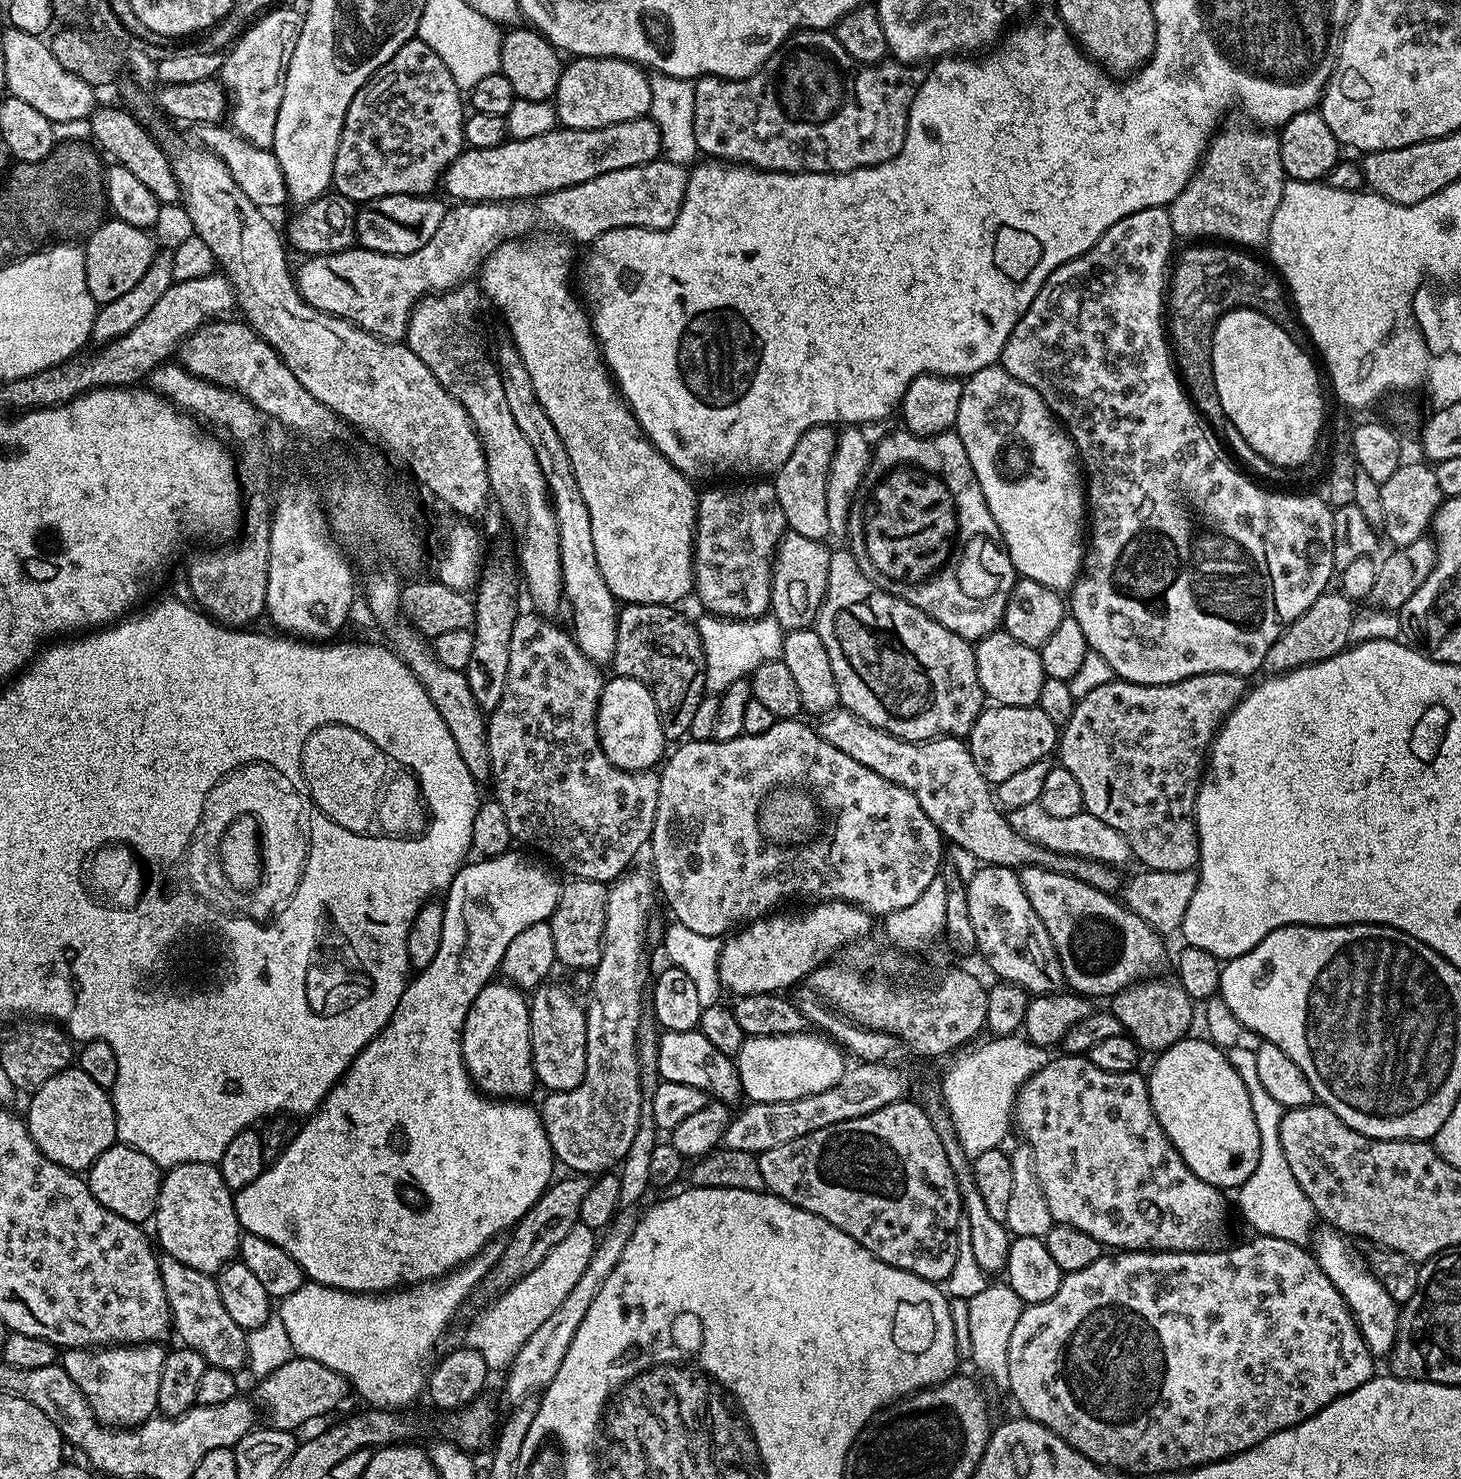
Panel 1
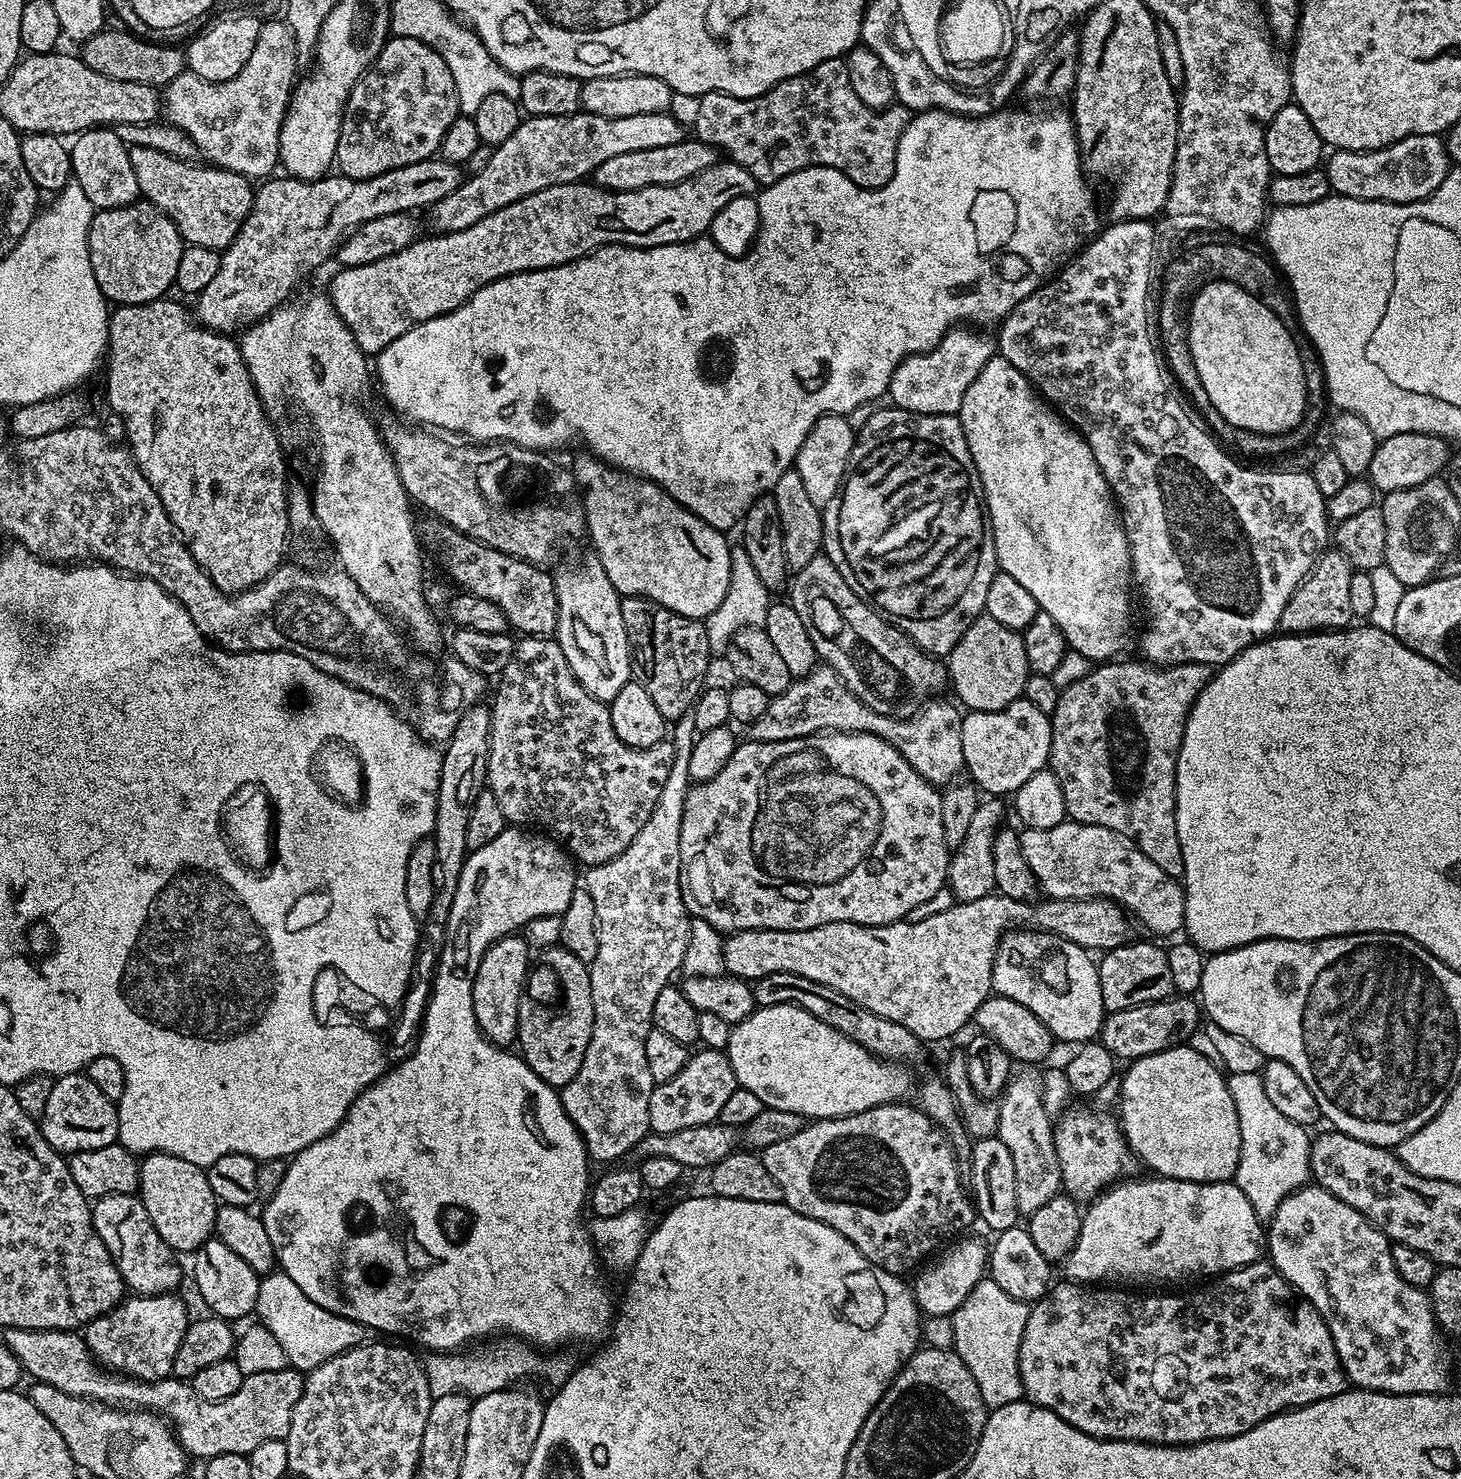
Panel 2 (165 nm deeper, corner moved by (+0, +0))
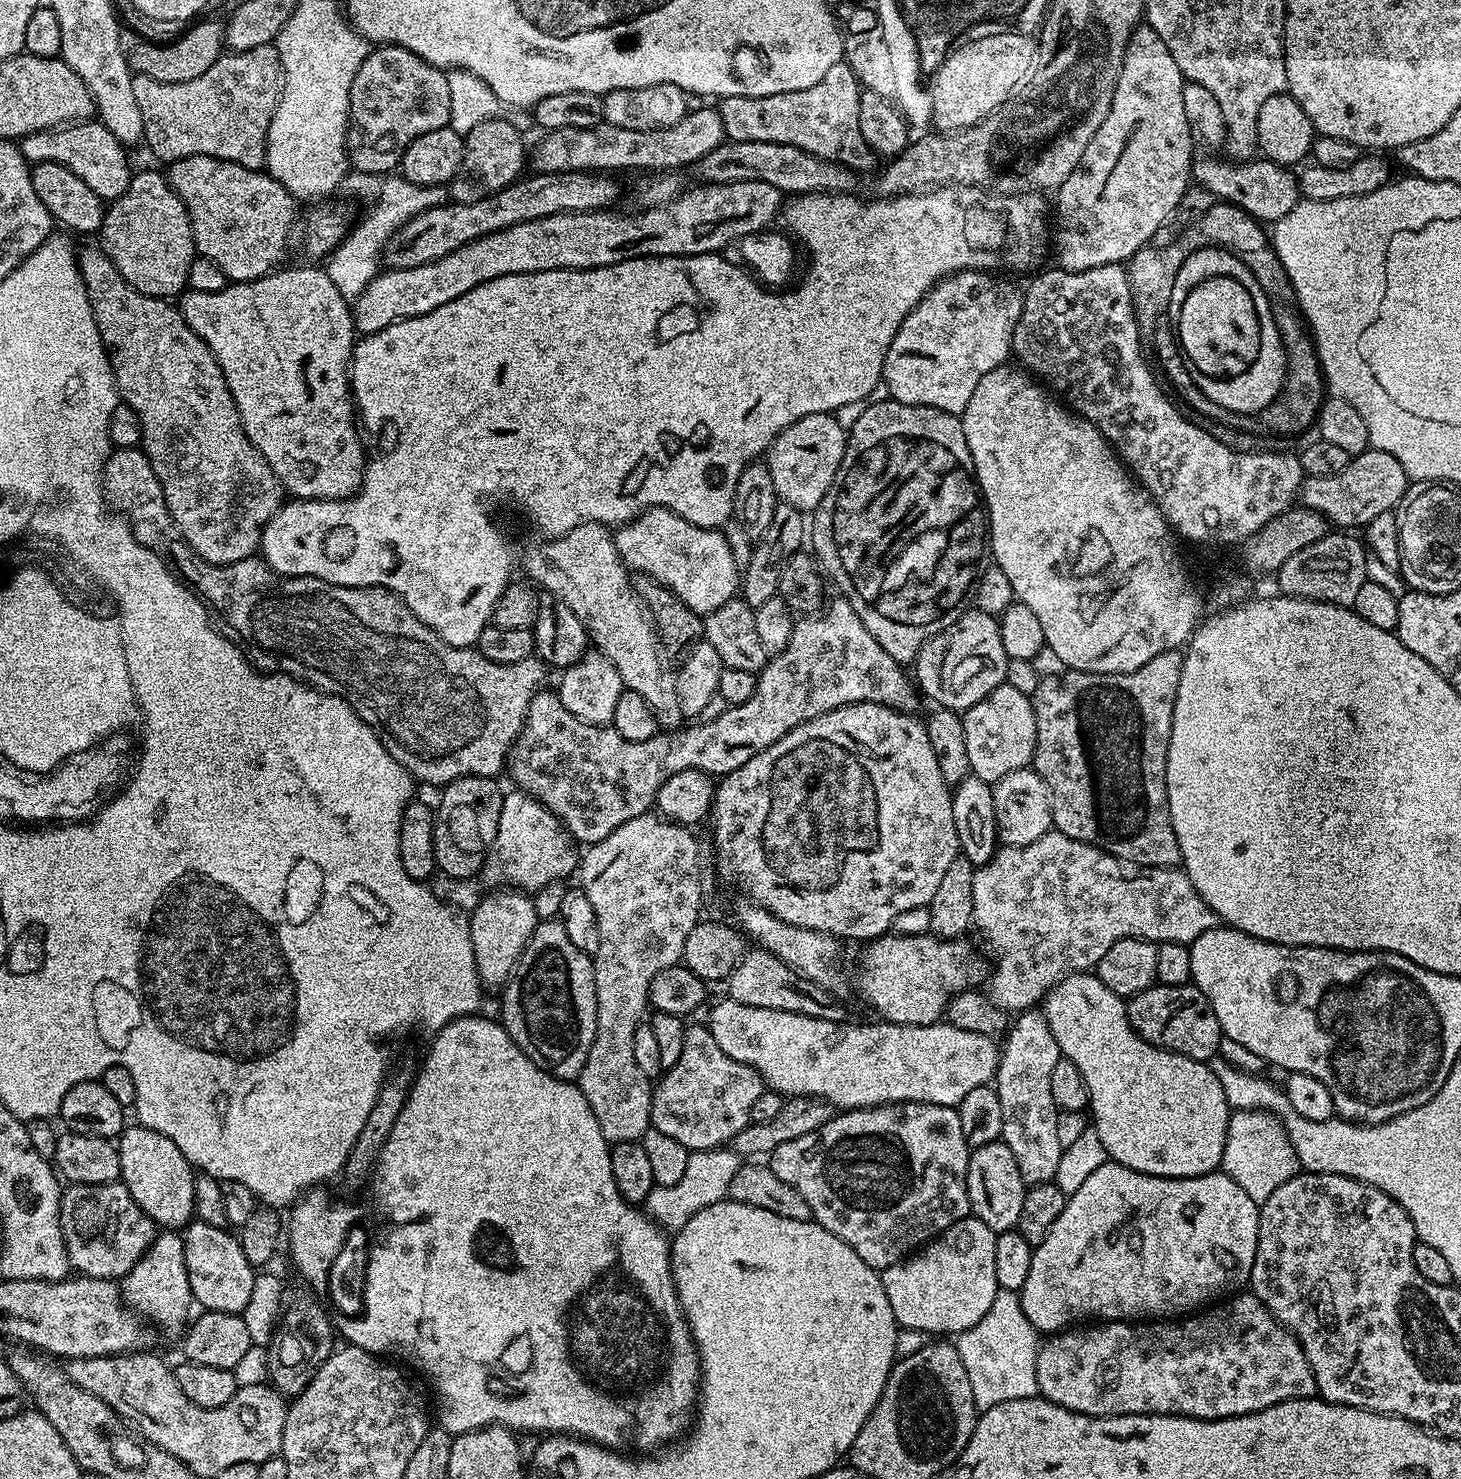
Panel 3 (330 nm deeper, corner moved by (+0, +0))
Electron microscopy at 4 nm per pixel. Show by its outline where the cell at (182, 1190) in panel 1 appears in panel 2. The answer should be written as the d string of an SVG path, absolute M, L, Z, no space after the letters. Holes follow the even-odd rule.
M165 1152L147 1153L139 1161L140 1186L138 1195L154 1222L154 1230L162 1234L164 1241L177 1254L195 1253L205 1242L213 1239L216 1231L218 1201L214 1190L210 1190L208 1173L186 1158L171 1156Z

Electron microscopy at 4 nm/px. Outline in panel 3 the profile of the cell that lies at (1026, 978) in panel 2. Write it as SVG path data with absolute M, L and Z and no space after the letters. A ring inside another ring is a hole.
M1091 971L1075 972L1065 980L1059 980L1048 992L1042 1001L1042 1011L1046 1022L1049 1023L1051 1034L1060 1047L1061 1057L1074 1066L1082 1074L1082 1078L1088 1087L1088 1108L1090 1109L1090 1124L1095 1128L1098 1138L1101 1139L1104 1152L1109 1161L1126 1166L1135 1172L1141 1172L1147 1176L1170 1176L1179 1178L1182 1176L1204 1176L1207 1172L1217 1171L1221 1167L1223 1148L1226 1146L1227 1126L1230 1109L1226 1102L1226 1094L1222 1094L1222 1086L1218 1078L1214 1078L1211 1067L1203 1060L1192 1060L1188 1056L1182 1056L1179 1052L1169 1052L1168 1049L1153 1046L1141 1038L1130 1026L1128 1017L1128 1005L1125 997L1114 994L1114 990L1106 987Z

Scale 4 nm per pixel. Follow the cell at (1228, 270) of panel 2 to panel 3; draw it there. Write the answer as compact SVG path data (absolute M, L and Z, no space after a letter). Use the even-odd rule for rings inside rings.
M1278 299L1271 306L1272 317L1279 322L1280 341L1284 343L1284 357L1288 371L1284 374L1284 389L1278 393L1276 401L1269 408L1255 414L1226 410L1226 406L1218 406L1218 402L1206 398L1206 394L1198 390L1194 378L1190 378L1186 370L1184 355L1180 353L1180 345L1176 342L1176 333L1172 331L1171 323L1167 319L1162 319L1153 326L1150 339L1156 347L1156 356L1160 359L1169 382L1180 391L1181 398L1194 411L1201 412L1206 419L1213 420L1216 424L1228 420L1229 426L1236 432L1273 432L1276 436L1292 436L1295 432L1306 431L1308 427L1311 429L1317 423L1320 405L1326 399L1326 385L1324 374L1320 371L1320 360L1316 356L1316 345L1312 343L1307 327L1299 319L1292 320L1298 316L1297 311Z

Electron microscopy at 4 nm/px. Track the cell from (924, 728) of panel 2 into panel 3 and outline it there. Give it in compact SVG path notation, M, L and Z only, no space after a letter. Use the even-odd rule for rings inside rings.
M843 598L835 599L829 599L828 609L826 604L819 614L808 614L796 620L786 650L771 657L766 667L758 673L754 694L750 694L746 702L728 707L722 714L718 714L718 718L714 718L714 722L692 722L679 730L661 731L646 738L646 742L630 742L611 726L587 724L574 718L574 714L562 706L555 691L537 692L524 715L524 729L508 753L507 775L512 775L516 783L513 785L519 791L527 792L546 805L564 823L573 841L591 846L614 834L614 830L630 822L630 818L645 815L655 805L658 790L662 790L662 782L682 770L700 768L704 772L711 772L713 777L726 777L738 770L738 766L750 762L754 754L762 754L762 750L786 738L786 734L790 734L790 730L799 724L851 704L881 704L887 708L897 708L900 712L915 713L921 697L909 673L907 676L902 665L890 658L890 654L886 654L878 642L874 642L874 634L862 626L862 618L858 618L850 602Z

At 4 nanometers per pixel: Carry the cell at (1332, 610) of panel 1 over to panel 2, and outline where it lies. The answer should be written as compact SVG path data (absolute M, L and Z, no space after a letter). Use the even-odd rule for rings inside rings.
M1325 550L1305 580L1296 587L1290 602L1286 602L1286 610L1282 610L1279 631L1284 634L1303 634L1330 632L1349 627L1354 620L1350 610L1350 578L1353 571L1346 554Z

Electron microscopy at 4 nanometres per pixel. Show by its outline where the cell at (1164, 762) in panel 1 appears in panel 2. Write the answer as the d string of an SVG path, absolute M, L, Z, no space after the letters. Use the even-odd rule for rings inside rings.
M1117 659L1115 662L1104 662L1093 667L1086 678L1074 682L1074 686L1066 686L1058 698L1058 706L1051 714L1052 741L1050 742L1050 770L1062 782L1062 798L1066 798L1067 819L1077 820L1080 824L1093 824L1109 828L1111 832L1118 833L1125 840L1131 842L1135 848L1150 862L1158 862L1166 874L1180 878L1184 875L1184 859L1182 858L1182 846L1178 842L1178 826L1176 825L1176 756L1182 746L1182 738L1186 730L1188 716L1192 713L1192 703L1202 694L1202 690L1214 675L1213 665L1190 662L1189 664L1169 664L1157 666L1151 662Z

